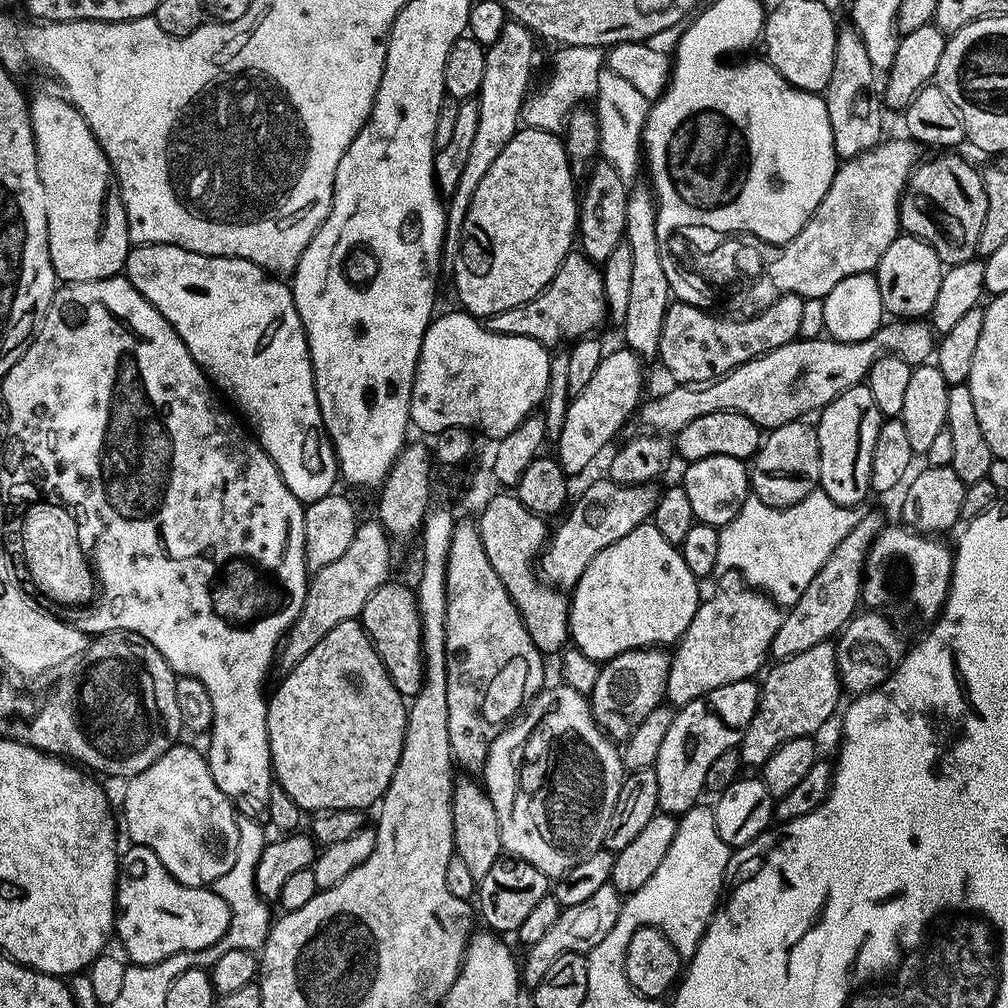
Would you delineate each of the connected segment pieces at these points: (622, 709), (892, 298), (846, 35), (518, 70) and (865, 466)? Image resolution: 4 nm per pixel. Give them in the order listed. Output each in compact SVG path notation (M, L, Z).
M657 646L623 652L601 667L598 682L594 682L594 690L590 693L590 703L594 718L613 741L627 740L646 714L665 703L671 666L671 655Z
M897 235L896 240L886 246L886 254L882 254L880 263L874 269L885 313L896 318L927 317L934 306L934 298L938 298L944 269L945 265L941 264L938 254L929 244L916 236Z
M841 27L836 34L834 46L834 70L830 73L830 82L824 101L830 118L830 130L834 138L837 157L841 161L852 160L869 152L881 143L884 132L884 112L886 105L878 87L878 73L874 62L870 62L870 53L866 42L862 40L855 27Z
M509 22L502 26L502 34L498 34L498 42L487 45L486 71L482 73L482 86L476 100L478 131L474 133L474 143L470 145L470 154L466 157L462 178L458 178L458 186L446 204L442 253L445 265L455 265L456 255L460 253L460 231L470 210L474 190L478 190L478 182L486 178L486 170L494 166L494 158L498 158L498 154L506 150L506 142L510 142L510 138L514 138L514 134L522 127L521 112L530 92L528 83L532 80L532 59L536 56L535 43L537 44L537 41L525 24Z
M857 386L820 409L818 419L820 424L815 425L815 430L820 447L819 491L844 508L860 506L870 496L872 486L872 451L882 423L878 406L872 404L872 396L867 390Z

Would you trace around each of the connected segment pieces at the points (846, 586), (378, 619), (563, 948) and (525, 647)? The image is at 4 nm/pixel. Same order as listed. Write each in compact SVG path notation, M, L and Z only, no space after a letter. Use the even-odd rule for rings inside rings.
M878 513L861 515L850 534L842 538L838 546L834 546L830 558L826 558L822 570L814 574L814 579L810 586L806 586L802 598L798 598L798 602L791 605L781 619L770 653L773 661L791 660L794 656L811 653L811 648L818 647L823 640L831 641L847 628L848 621L857 615L856 603L859 605L862 600L864 560L868 557L868 547L872 544L872 539L880 533L881 527L882 521Z
M395 582L383 584L378 590L374 590L374 594L370 594L370 598L366 598L366 606L362 606L358 619L401 696L416 696L418 690L422 690L424 681L424 655L415 591L409 585L407 588L406 585Z
M609 882L606 886L600 887L591 898L586 898L586 902L563 909L554 926L527 949L528 957L522 960L523 983L527 987L529 984L529 989L534 990L542 982L546 970L550 970L550 966L558 958L562 958L562 954L591 952L602 938L606 938L606 934L610 934L610 930L614 930L614 922L618 922L621 903L622 893Z
M457 523L450 538L446 566L446 706L452 755L455 763L468 771L465 773L476 774L483 769L494 738L502 731L502 726L521 711L528 679L531 676L536 680L543 678L544 660L545 657L534 646L506 586L498 574L494 574L490 558L486 558L479 527L475 523Z

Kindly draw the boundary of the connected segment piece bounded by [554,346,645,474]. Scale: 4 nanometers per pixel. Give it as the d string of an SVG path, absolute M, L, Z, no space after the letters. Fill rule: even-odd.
M620 346L617 352L609 351L602 362L598 362L598 371L582 389L582 394L571 397L566 410L566 422L562 422L562 430L554 440L555 459L560 461L565 472L575 474L586 471L595 462L596 455L619 434L620 427L631 416L633 419L642 403L640 391L644 388L643 366L641 357L626 346Z

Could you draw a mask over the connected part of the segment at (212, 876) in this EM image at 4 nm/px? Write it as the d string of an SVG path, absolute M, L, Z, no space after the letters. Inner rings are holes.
M178 742L166 750L154 766L140 768L129 780L132 781L124 788L124 820L122 816L122 828L128 831L129 841L154 850L154 854L158 854L158 862L162 862L162 866L166 866L166 870L170 870L172 877L182 886L206 888L215 885L226 868L225 861L220 861L220 851L224 848L220 835L223 832L235 833L237 813L226 794L218 790L205 753Z

